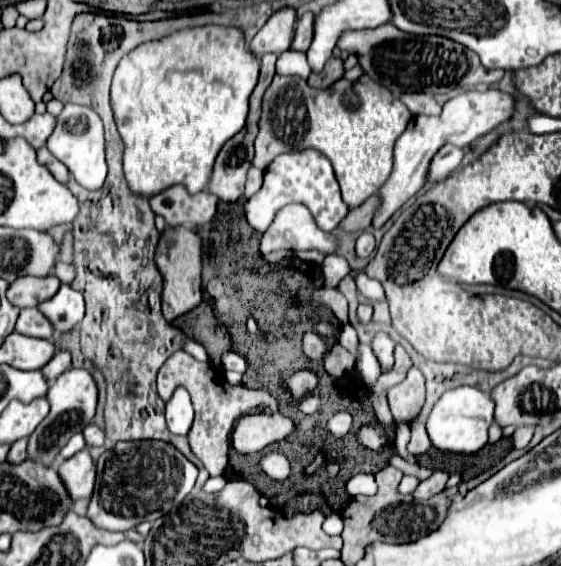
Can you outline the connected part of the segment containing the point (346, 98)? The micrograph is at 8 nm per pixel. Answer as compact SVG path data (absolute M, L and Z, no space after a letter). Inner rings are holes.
M367 74L353 84L341 78L327 90L309 88L307 82L299 78L275 76L263 96L253 164L265 170L279 154L307 148L319 150L331 160L343 202L353 210L375 196L391 176L393 146L405 132L409 120L411 112L407 106Z

